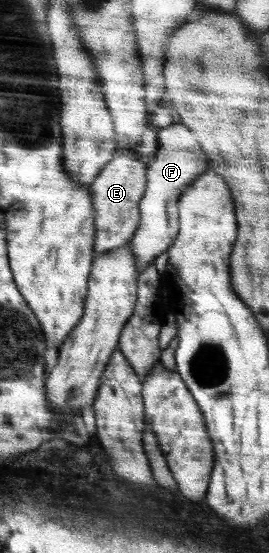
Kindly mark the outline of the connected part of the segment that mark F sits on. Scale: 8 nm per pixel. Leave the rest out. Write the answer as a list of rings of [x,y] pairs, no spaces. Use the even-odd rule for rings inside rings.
[[[170,125],[160,129],[158,148],[153,159],[147,165],[148,189],[139,203],[142,217],[139,219],[139,229],[127,244],[132,248],[138,259],[139,272],[155,263],[156,257],[170,249],[178,235],[178,197],[192,185],[192,181],[202,175],[204,171],[212,171],[212,161],[204,153],[203,145],[196,139],[196,133],[186,129],[184,125]],[[190,149],[190,151],[188,151]]]

